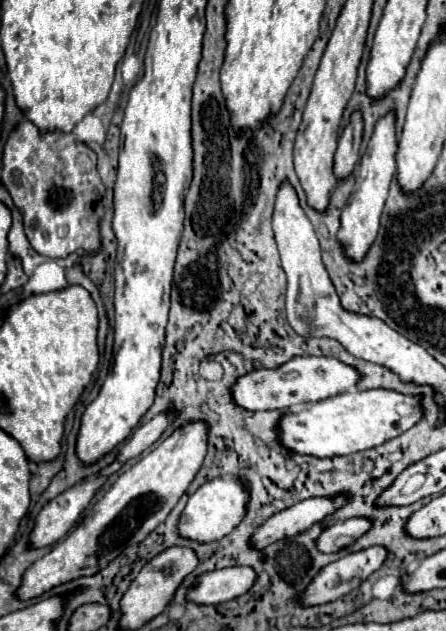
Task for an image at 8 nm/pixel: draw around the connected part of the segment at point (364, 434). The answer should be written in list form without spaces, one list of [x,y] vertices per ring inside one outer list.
[[[351,390],[319,402],[299,402],[283,408],[281,442],[297,454],[309,456],[345,456],[351,452],[369,450],[407,432],[423,418],[423,396],[407,396],[395,390]]]

